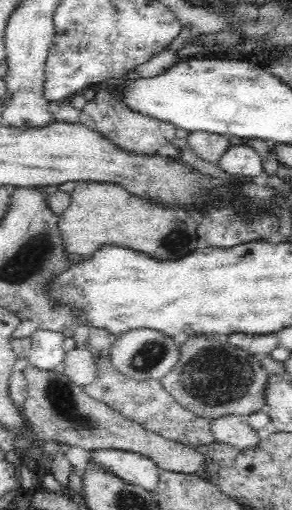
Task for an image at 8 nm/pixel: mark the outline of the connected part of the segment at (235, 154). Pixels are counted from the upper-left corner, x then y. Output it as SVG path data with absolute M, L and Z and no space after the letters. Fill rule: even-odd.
M231 145L217 163L221 170L229 174L262 180L265 176L261 156L248 145Z

